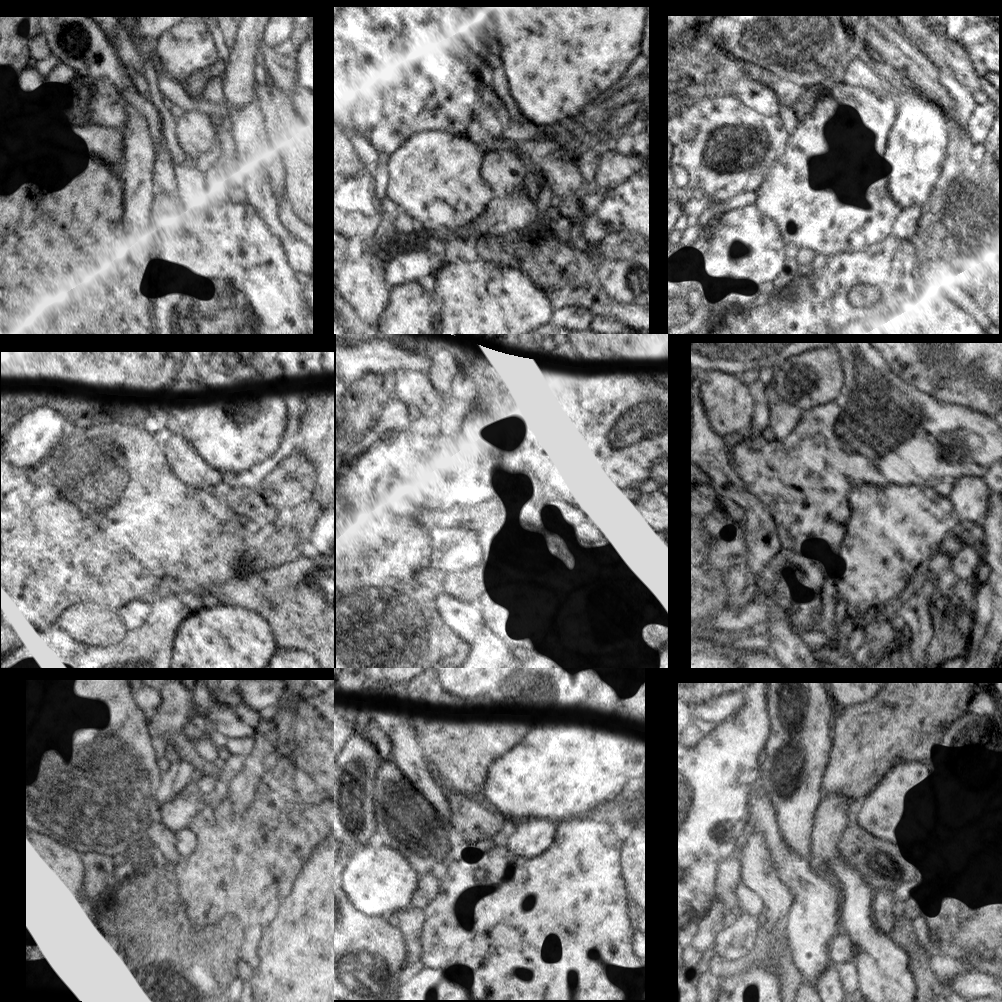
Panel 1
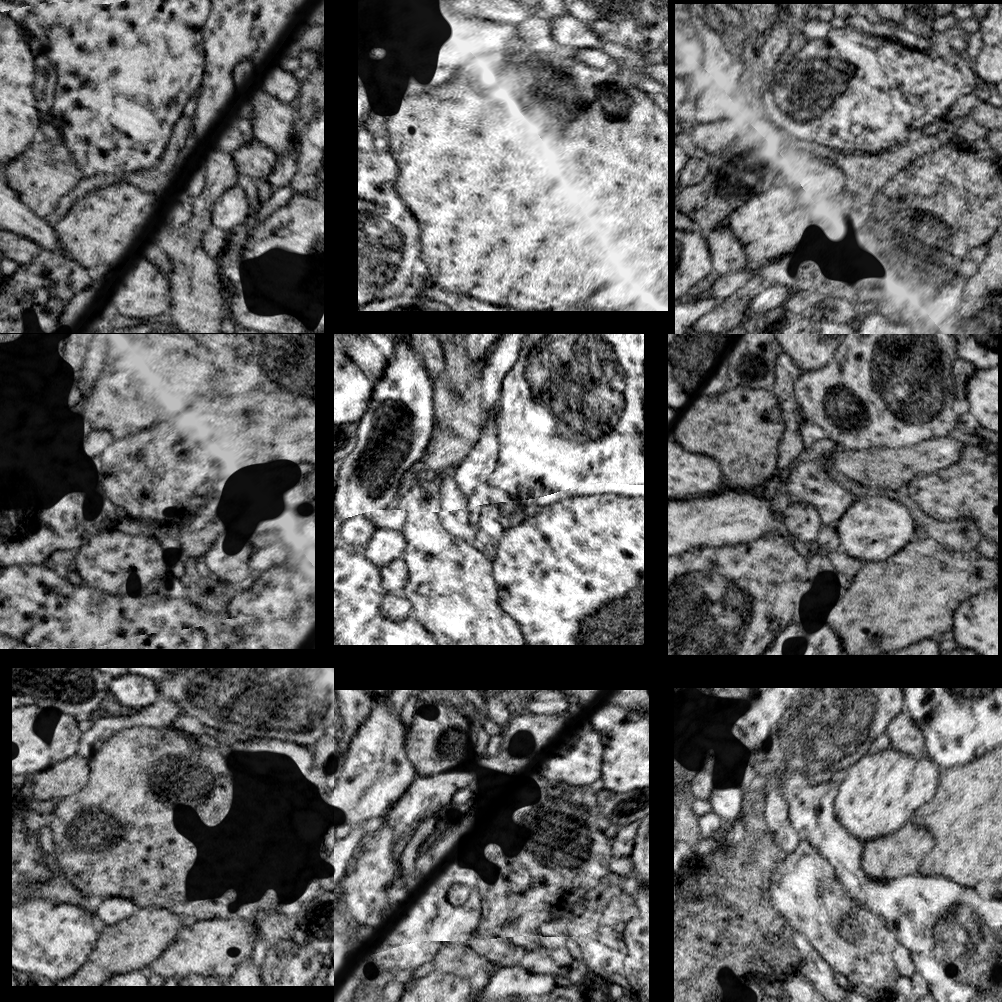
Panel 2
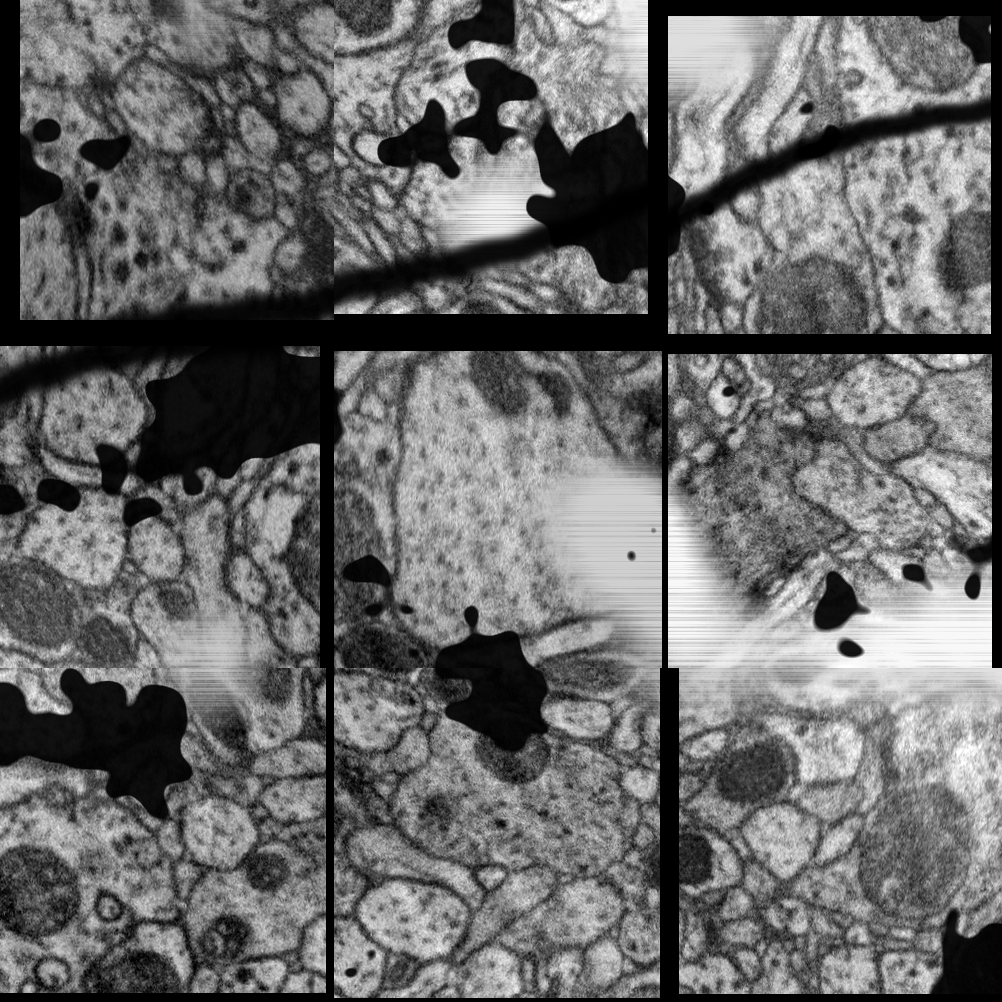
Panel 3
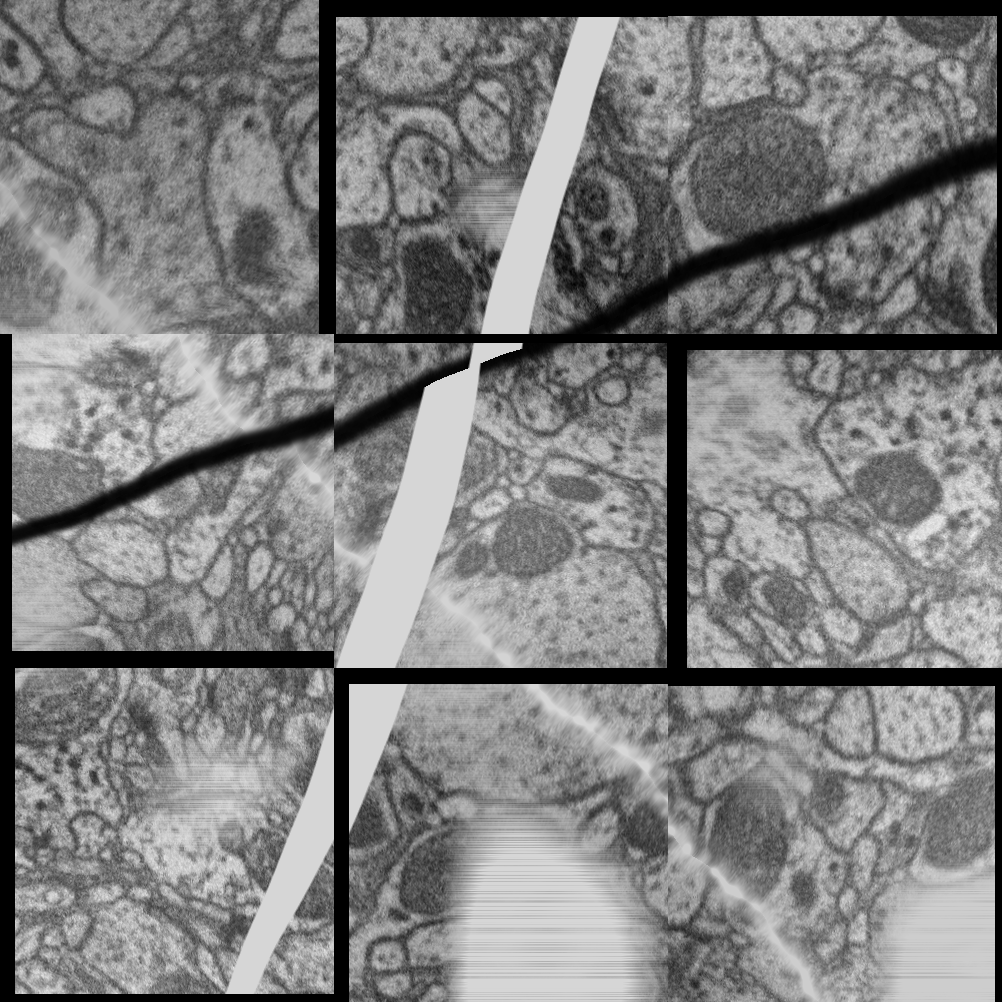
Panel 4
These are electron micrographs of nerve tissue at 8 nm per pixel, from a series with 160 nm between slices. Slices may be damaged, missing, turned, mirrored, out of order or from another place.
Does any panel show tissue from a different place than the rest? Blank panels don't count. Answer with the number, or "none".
none

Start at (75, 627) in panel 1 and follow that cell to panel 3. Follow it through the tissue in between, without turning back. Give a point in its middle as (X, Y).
(524, 888)

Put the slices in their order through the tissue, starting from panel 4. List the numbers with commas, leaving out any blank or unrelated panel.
4, 2, 3, 1

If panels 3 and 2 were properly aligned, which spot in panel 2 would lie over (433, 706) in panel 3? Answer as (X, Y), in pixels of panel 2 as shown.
(101, 737)

